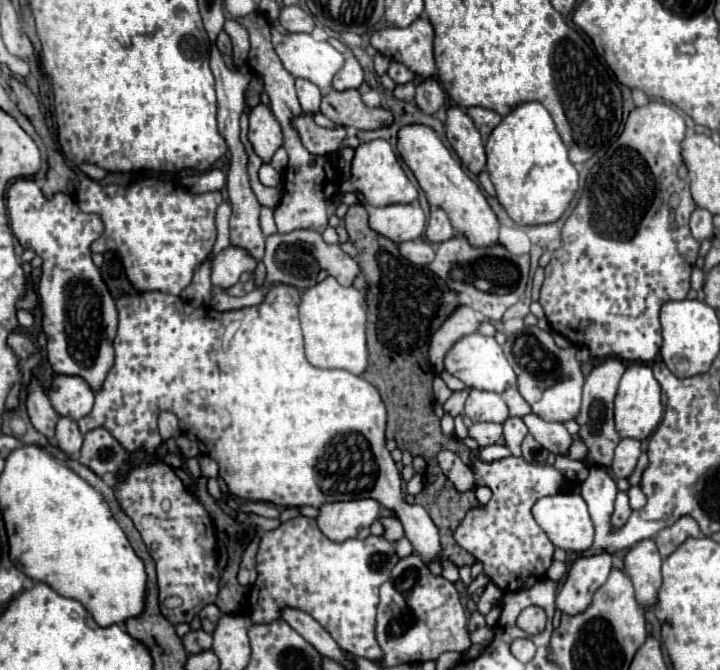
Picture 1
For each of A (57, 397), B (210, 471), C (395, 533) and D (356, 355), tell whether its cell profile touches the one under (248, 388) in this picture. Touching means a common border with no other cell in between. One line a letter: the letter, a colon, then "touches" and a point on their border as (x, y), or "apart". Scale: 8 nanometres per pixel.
A: touches (91, 408)
B: touches (213, 459)
C: touches (401, 524)
D: touches (304, 346)

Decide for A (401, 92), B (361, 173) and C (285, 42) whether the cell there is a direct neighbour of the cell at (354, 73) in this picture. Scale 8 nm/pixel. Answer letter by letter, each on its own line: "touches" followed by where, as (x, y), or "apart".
A: apart
B: apart
C: touches (335, 74)

